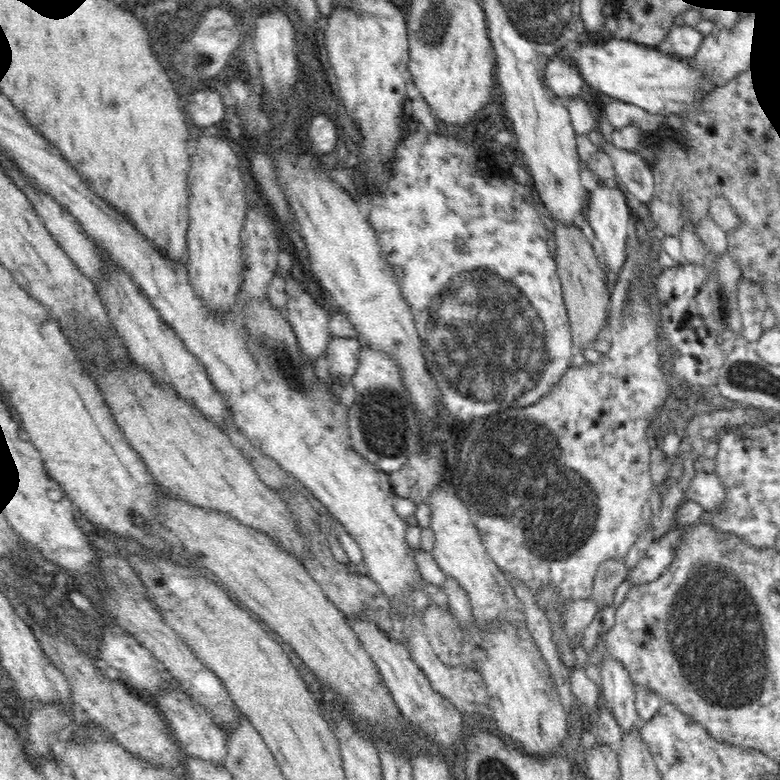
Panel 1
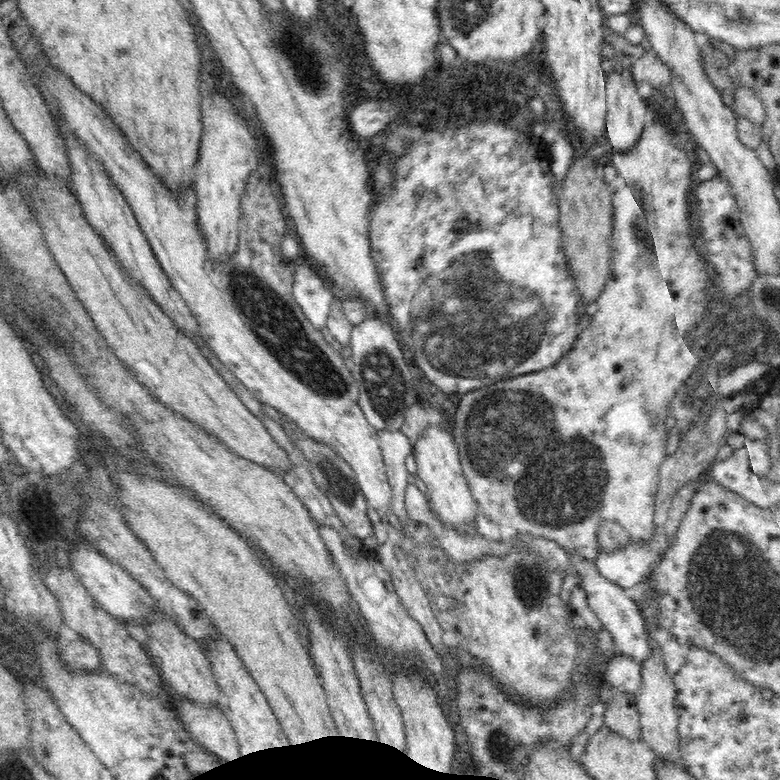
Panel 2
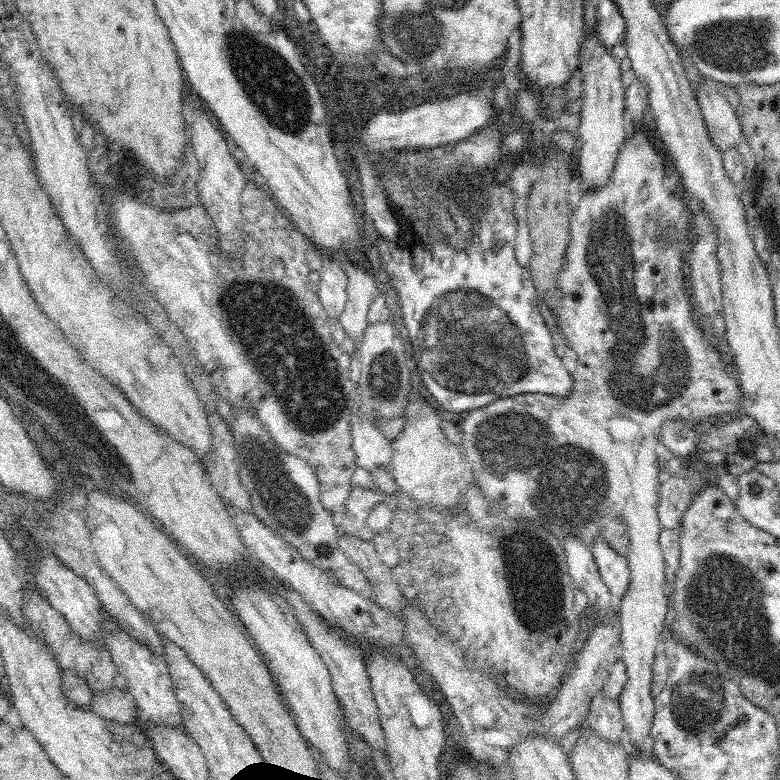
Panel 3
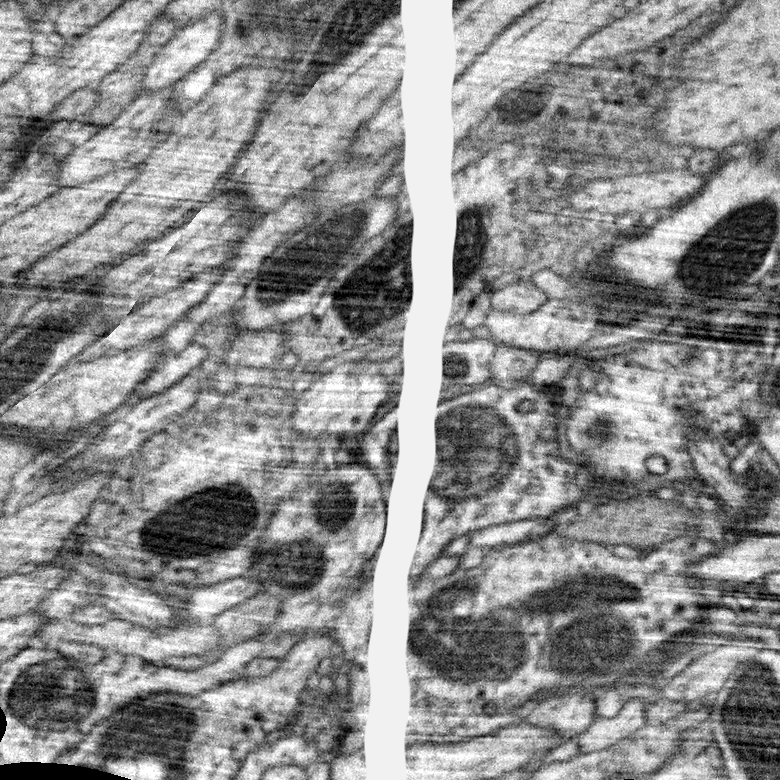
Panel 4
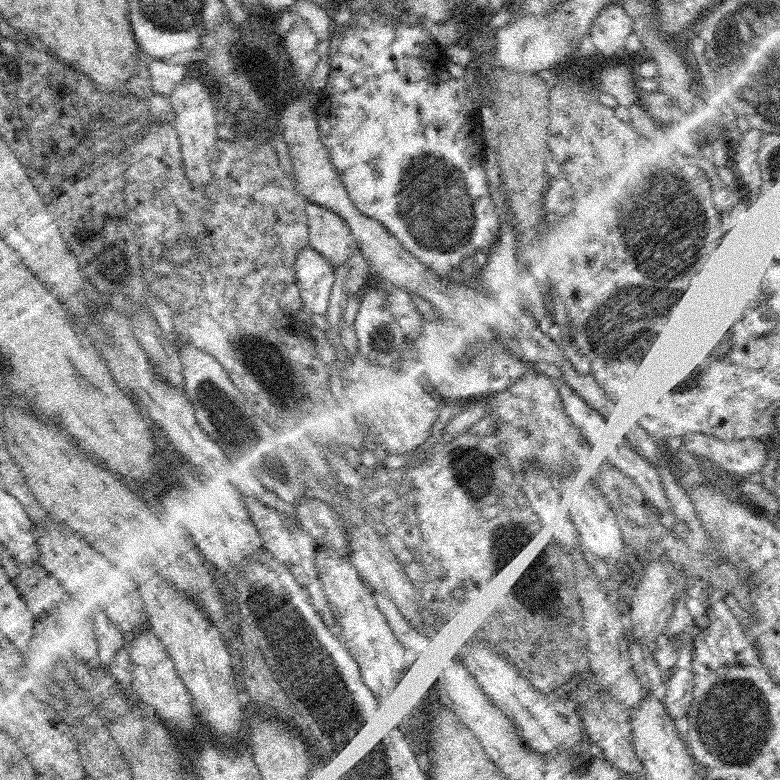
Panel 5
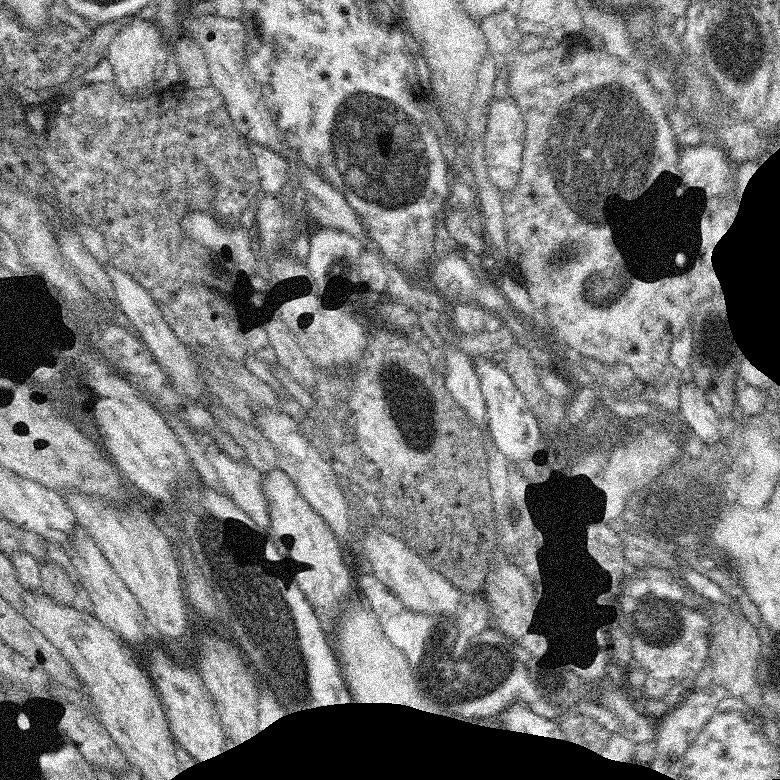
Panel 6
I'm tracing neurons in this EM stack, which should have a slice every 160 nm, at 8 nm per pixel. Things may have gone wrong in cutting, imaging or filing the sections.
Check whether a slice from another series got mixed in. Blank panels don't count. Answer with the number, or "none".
none

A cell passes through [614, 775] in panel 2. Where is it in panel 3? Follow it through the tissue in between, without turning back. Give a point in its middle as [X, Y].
[601, 765]

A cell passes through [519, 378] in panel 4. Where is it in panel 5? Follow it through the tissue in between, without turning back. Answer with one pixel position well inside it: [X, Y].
[404, 307]

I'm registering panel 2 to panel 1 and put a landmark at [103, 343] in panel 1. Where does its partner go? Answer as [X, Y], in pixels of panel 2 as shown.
[108, 298]

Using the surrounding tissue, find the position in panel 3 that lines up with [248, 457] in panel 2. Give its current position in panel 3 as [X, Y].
[210, 496]

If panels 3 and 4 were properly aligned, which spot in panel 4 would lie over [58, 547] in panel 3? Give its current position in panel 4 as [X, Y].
[192, 65]

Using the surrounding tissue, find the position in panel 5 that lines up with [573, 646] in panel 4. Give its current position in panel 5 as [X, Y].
[658, 246]

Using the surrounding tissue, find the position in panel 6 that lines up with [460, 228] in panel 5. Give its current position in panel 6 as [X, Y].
[403, 179]

